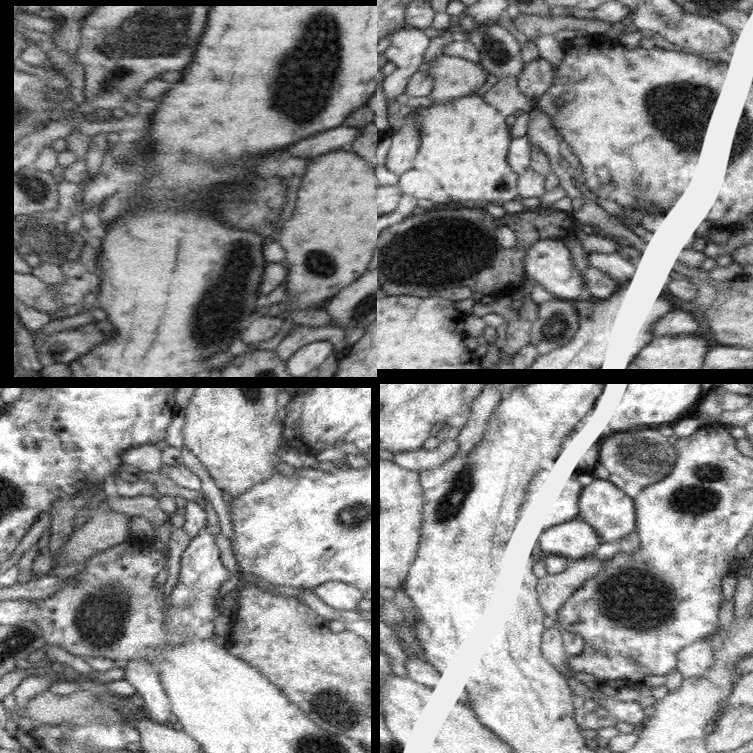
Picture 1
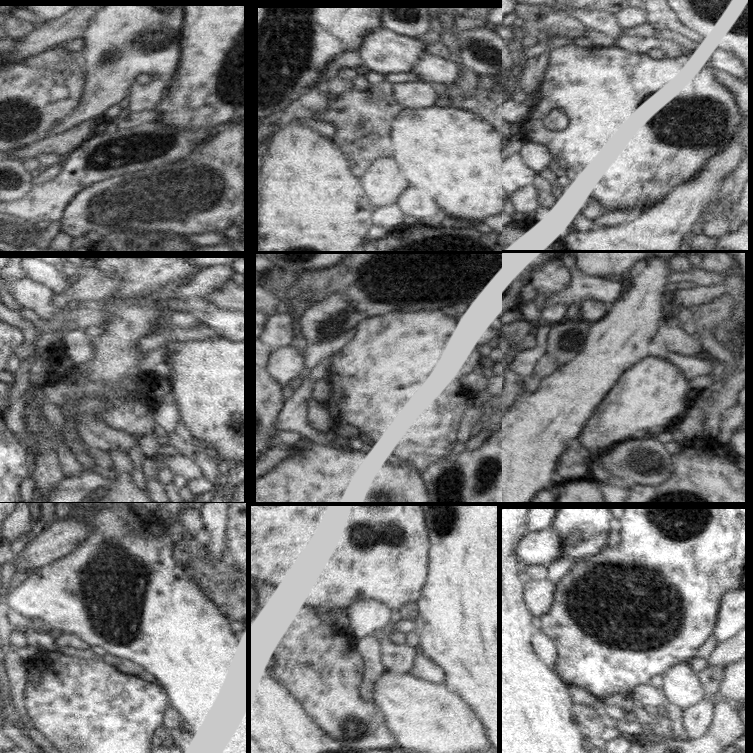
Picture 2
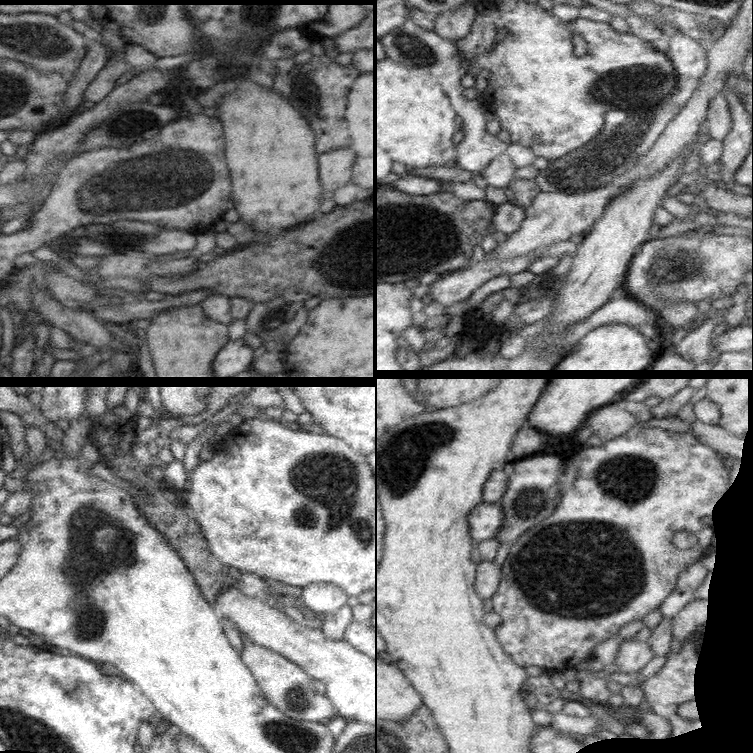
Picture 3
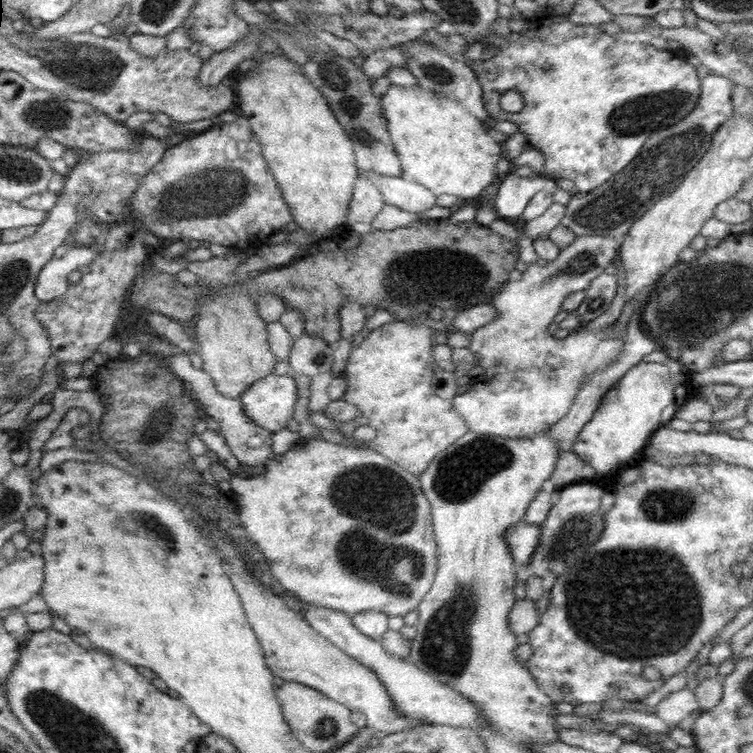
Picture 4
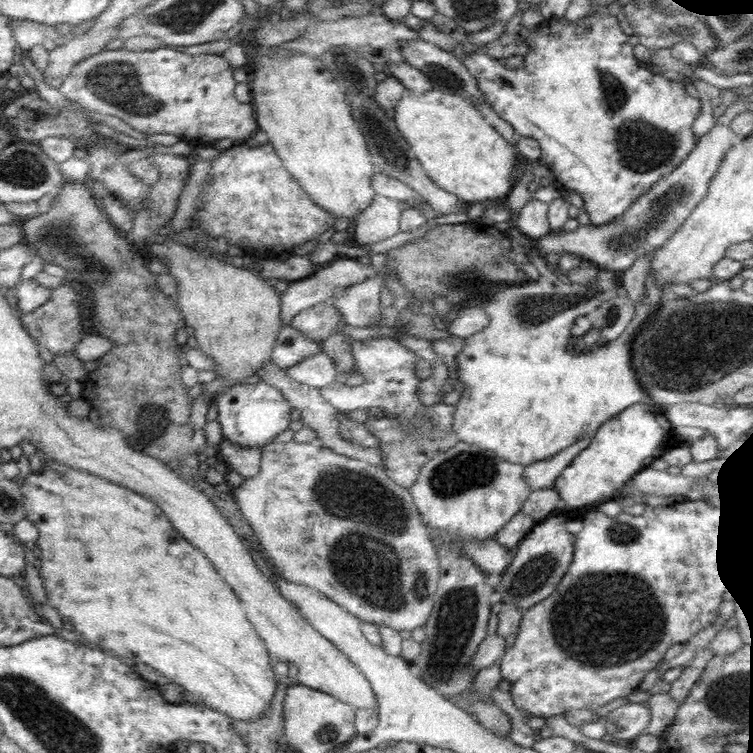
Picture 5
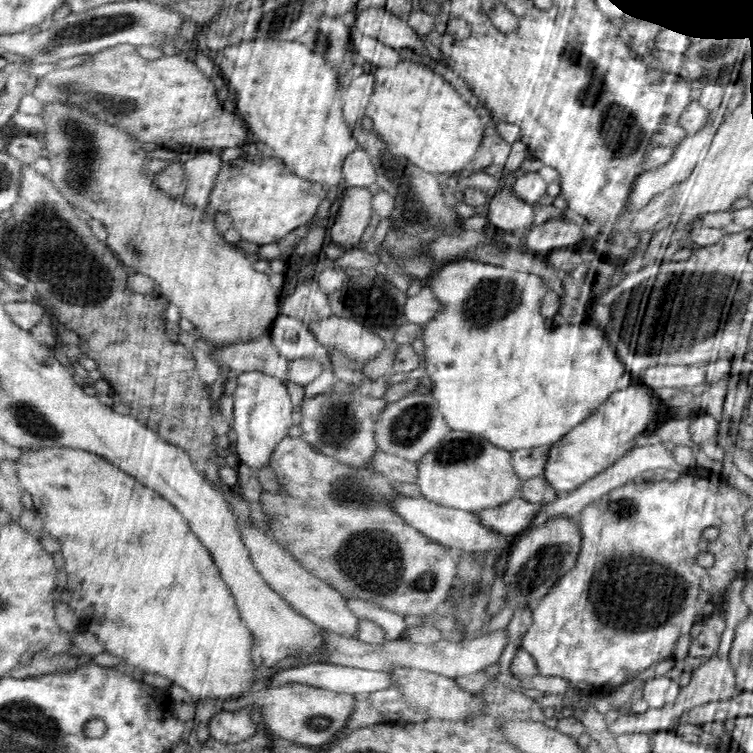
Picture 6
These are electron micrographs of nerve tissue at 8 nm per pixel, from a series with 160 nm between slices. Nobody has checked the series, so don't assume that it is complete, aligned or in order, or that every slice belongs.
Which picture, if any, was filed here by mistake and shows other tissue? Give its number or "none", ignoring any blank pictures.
none

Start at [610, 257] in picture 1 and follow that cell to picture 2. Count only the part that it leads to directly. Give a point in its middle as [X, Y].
[581, 287]

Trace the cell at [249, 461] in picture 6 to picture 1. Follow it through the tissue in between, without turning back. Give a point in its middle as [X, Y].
[307, 357]

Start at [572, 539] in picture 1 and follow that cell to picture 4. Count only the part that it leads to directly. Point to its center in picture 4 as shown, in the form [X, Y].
[522, 540]

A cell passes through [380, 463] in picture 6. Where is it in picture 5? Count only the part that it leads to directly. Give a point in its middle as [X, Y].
[315, 414]

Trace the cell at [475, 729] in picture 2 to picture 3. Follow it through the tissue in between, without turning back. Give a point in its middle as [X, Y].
[361, 690]

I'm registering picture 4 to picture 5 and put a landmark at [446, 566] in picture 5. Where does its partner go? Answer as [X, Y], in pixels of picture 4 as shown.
[455, 550]

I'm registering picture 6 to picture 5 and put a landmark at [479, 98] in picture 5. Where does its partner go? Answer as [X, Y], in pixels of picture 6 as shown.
[456, 77]

